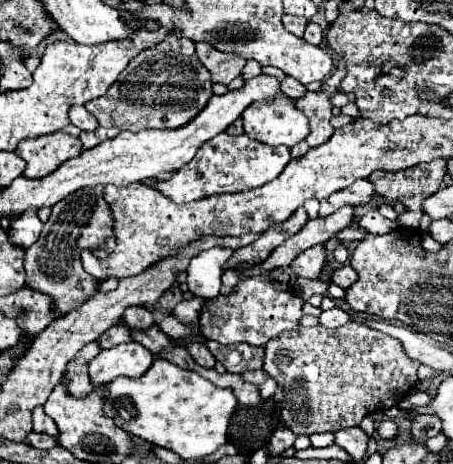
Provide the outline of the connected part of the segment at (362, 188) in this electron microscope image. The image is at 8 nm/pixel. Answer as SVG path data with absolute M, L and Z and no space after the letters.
M361 179L361 181L355 181L353 185L349 185L347 189L339 191L339 193L333 193L331 197L323 199L321 201L321 207L319 207L319 217L327 217L331 213L335 213L337 209L345 207L345 205L365 205L371 201L373 197L373 187L371 187L371 181L369 179Z

